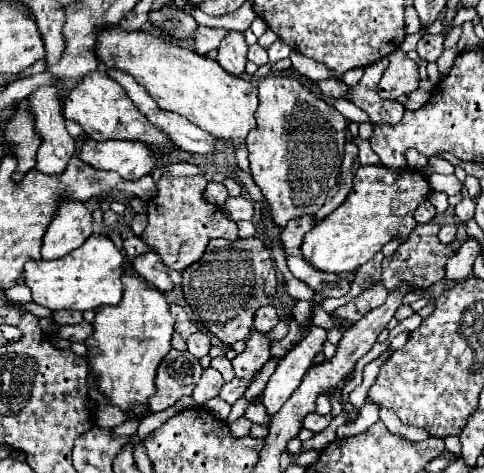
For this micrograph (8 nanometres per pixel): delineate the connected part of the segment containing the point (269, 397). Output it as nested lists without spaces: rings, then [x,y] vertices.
[[[312,325],[308,335],[282,359],[276,373],[270,377],[264,389],[264,407],[270,415],[286,403],[286,399],[298,389],[304,373],[310,369],[314,357],[326,343],[326,329]]]

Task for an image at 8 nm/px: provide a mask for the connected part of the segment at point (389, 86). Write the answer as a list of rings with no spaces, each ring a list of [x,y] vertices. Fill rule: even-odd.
[[[398,49],[388,57],[390,65],[386,67],[380,83],[378,95],[382,99],[398,99],[400,95],[408,95],[418,89],[418,65],[408,59],[408,55]]]

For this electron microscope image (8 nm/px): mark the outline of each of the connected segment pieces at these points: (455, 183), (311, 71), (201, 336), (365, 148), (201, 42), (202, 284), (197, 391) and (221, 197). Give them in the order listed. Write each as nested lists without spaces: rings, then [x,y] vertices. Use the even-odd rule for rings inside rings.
[[[432,173],[428,177],[428,181],[430,181],[434,191],[444,191],[448,195],[458,195],[462,191],[462,183],[454,175],[436,175],[436,173]]]
[[[294,50],[291,52],[289,58],[292,62],[292,67],[299,73],[306,75],[306,77],[310,77],[313,81],[328,79],[333,74],[324,64],[302,56]]]
[[[202,331],[190,335],[188,337],[188,351],[194,357],[198,357],[198,359],[204,357],[204,355],[208,355],[208,351],[210,351],[210,337],[206,333],[202,333]]]
[[[354,137],[354,143],[358,145],[358,161],[362,165],[374,165],[374,163],[380,163],[378,155],[374,155],[374,151],[370,149],[370,143],[360,139],[360,137]]]
[[[198,27],[198,31],[194,33],[196,39],[196,51],[200,55],[206,55],[210,49],[216,49],[220,45],[220,41],[224,39],[226,29],[210,29],[210,27]]]
[[[258,237],[250,239],[212,239],[198,263],[182,271],[182,293],[200,321],[224,345],[232,347],[236,341],[248,339],[252,331],[254,313],[274,303],[276,295],[276,267],[270,251]],[[214,243],[230,243],[224,249],[214,249]]]
[[[208,367],[208,369],[204,369],[204,371],[202,371],[202,377],[200,377],[198,385],[194,387],[192,397],[196,399],[196,403],[198,403],[198,405],[202,405],[204,401],[208,401],[208,399],[216,397],[222,385],[224,385],[222,375],[220,375],[218,371],[214,371],[212,367]]]
[[[210,181],[210,183],[208,183],[208,187],[206,187],[206,191],[204,191],[204,199],[206,199],[208,203],[214,203],[214,205],[222,207],[222,203],[226,201],[226,197],[228,197],[228,193],[226,193],[224,183],[216,183],[216,181]]]

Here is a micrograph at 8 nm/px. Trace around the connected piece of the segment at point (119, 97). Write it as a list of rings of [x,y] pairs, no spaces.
[[[92,71],[76,87],[72,87],[64,99],[62,111],[64,111],[64,119],[76,121],[86,131],[86,135],[90,135],[94,141],[140,139],[140,141],[150,143],[152,147],[158,147],[158,145],[164,145],[166,139],[170,139],[166,137],[166,133],[158,131],[146,121],[146,117],[126,97],[126,91],[116,81],[108,79],[106,73]]]

